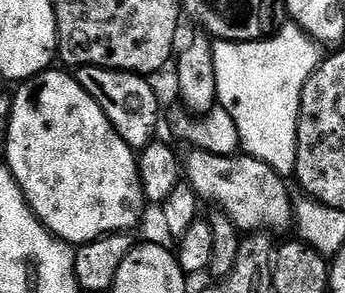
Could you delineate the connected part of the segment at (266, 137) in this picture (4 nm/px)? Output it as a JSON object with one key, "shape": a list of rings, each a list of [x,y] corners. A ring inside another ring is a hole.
{"shape":[[[287,23],[274,37],[268,37],[249,39],[253,41],[225,39],[214,44],[217,100],[220,108],[228,111],[231,119],[235,119],[244,152],[248,156],[258,157],[270,165],[276,173],[289,175],[297,168],[297,120],[301,110],[301,92],[306,78],[318,64],[317,48],[319,45],[304,29],[294,23]]]}

